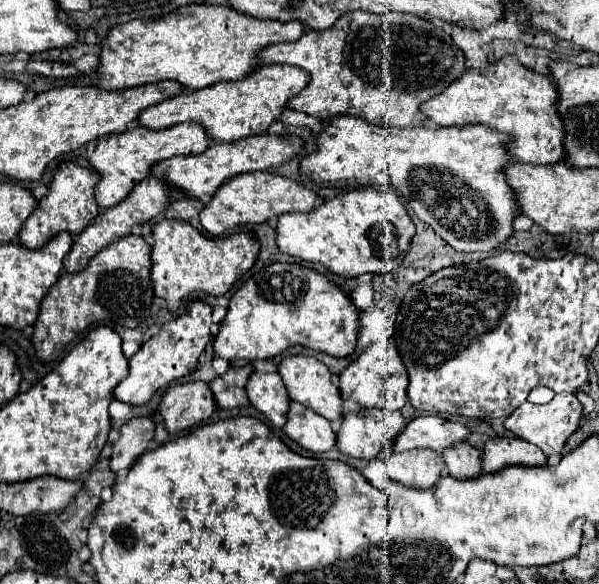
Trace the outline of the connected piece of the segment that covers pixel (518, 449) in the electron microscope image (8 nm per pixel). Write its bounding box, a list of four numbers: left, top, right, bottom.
[483,438,545,474]

